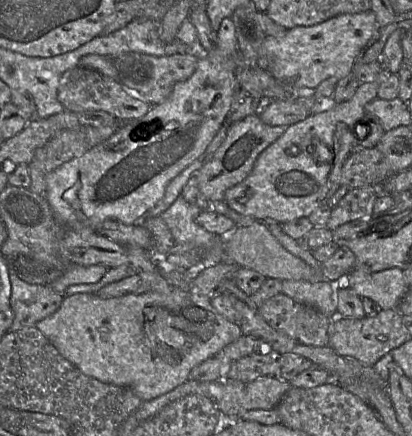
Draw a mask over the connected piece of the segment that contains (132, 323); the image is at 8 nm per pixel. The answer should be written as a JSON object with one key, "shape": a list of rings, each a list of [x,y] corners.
{"shape":[[[177,287],[169,294],[149,291],[142,294],[126,294],[111,298],[100,297],[96,293],[73,294],[62,301],[56,312],[37,322],[35,327],[49,339],[65,359],[78,368],[83,374],[103,383],[129,388],[144,402],[153,400],[185,383],[190,379],[190,372],[196,365],[213,356],[243,335],[242,330],[237,323],[229,321],[216,311],[211,304],[209,297]]]}

